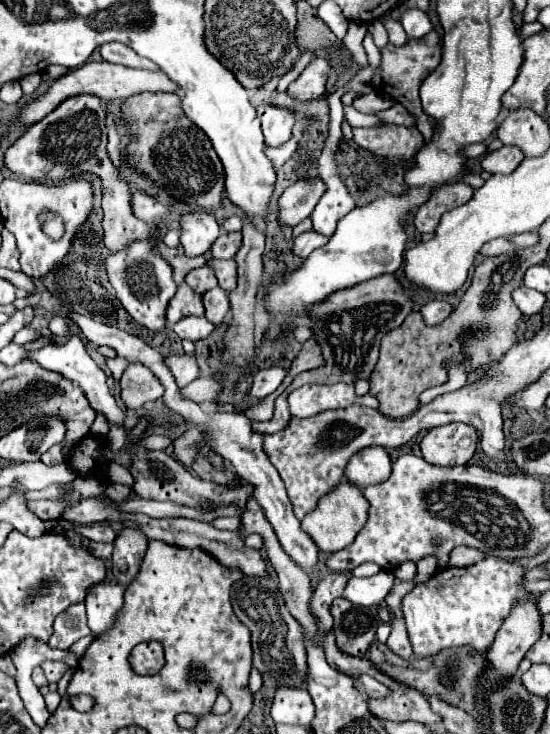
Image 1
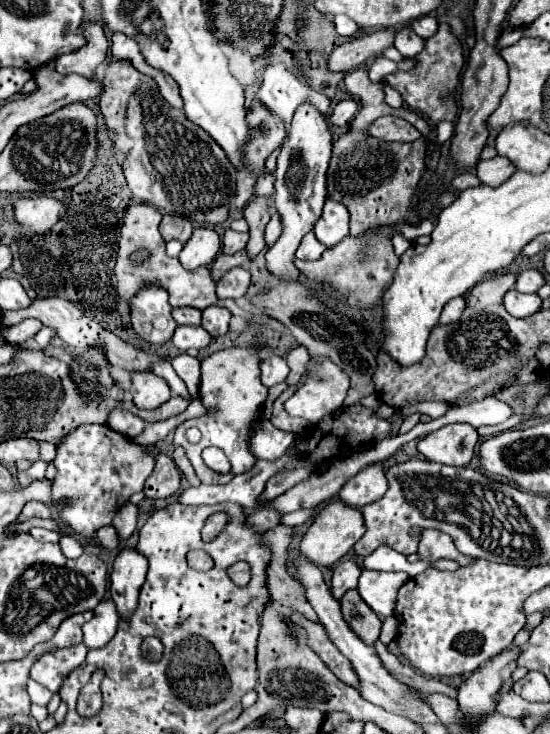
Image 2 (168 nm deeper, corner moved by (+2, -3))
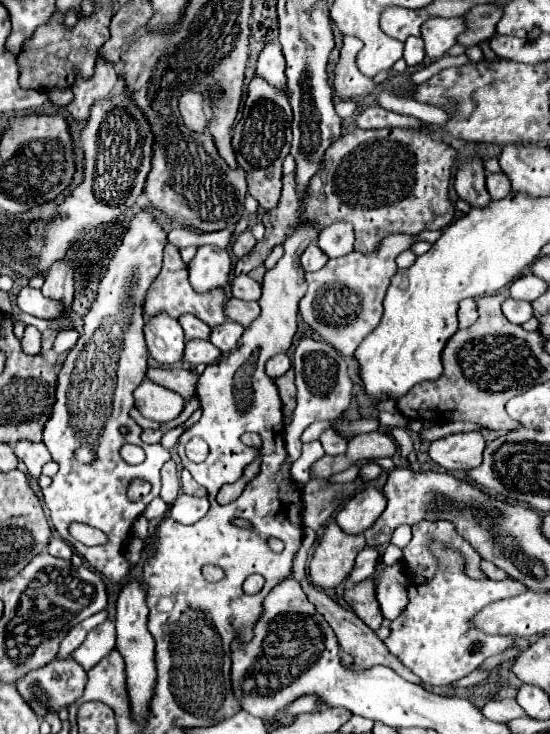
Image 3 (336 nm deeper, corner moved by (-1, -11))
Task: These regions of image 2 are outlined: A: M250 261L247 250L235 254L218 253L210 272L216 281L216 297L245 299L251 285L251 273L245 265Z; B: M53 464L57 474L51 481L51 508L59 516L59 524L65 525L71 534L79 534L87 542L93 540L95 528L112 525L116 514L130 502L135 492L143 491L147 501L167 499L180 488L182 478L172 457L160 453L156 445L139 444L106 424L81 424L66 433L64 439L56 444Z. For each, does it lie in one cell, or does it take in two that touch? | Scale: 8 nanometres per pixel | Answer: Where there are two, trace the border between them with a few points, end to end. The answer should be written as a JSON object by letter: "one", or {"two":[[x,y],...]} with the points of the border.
{"A":{"two":[[244,266],[233,267],[216,281]]},"B":{"two":[[158,451],[155,455],[152,472],[143,484],[143,490]]}}

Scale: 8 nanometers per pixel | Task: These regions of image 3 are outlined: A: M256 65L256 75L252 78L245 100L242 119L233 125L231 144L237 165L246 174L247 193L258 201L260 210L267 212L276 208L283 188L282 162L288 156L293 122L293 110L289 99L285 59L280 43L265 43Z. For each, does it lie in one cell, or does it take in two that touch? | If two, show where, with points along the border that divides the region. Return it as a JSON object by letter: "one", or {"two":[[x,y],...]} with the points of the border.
{"A":{"two":[[256,75],[258,74],[277,91],[280,91],[289,98]]}}

